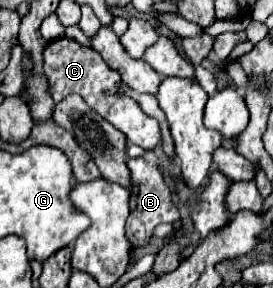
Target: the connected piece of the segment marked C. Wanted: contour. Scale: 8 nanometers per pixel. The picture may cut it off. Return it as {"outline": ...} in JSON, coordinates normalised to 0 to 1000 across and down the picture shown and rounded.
{"outline":[[[212,132],[212,139],[183,146],[176,167],[161,174],[161,257],[183,285],[183,319],[190,319],[198,354],[220,354],[249,326],[278,319],[381,417],[396,417],[418,444],[454,458],[476,500],[498,500],[527,521],[564,521],[571,507],[593,500],[586,431],[564,410],[535,403],[484,340],[425,326],[440,264],[374,208],[374,194],[352,174],[293,160],[286,146],[256,139],[256,132]]]}

